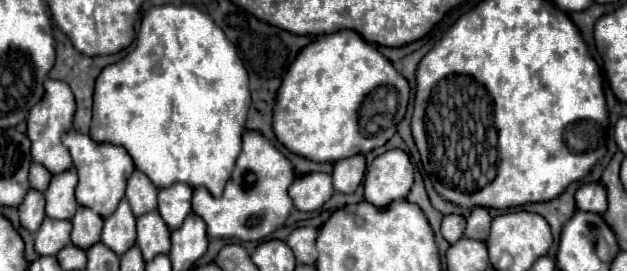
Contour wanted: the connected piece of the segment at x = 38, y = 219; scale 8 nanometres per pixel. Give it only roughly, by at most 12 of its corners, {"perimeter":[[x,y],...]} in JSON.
{"perimeter":[[29,189],[19,219],[35,233],[45,219],[45,197]]}

